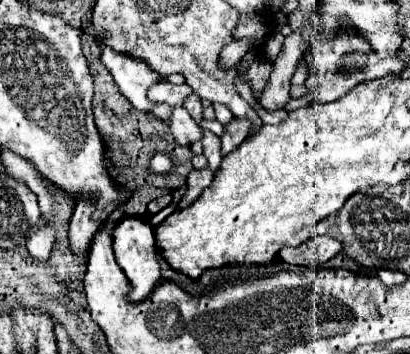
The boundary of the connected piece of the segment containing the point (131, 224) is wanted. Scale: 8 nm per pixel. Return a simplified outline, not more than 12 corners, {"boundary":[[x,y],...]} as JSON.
{"boundary":[[140,218],[114,230],[128,302],[140,304],[162,280],[154,230]]}

